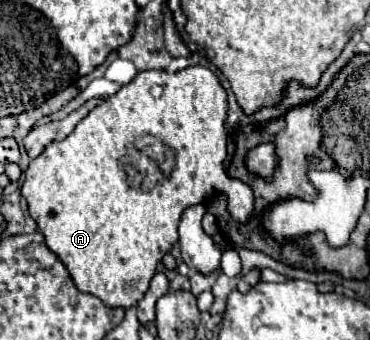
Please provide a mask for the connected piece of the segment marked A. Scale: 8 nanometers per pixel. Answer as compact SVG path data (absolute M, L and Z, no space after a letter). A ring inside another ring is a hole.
M190 66L174 74L164 70L144 70L114 96L102 100L78 122L70 136L60 142L50 142L38 158L30 160L22 184L22 196L26 198L30 216L44 234L48 248L64 262L80 292L94 294L110 308L124 310L136 306L144 298L162 256L178 242L178 222L182 212L194 204L206 204L210 196L228 196L228 190L232 190L232 178L224 172L228 140L226 116L226 92L212 70L204 66ZM144 134L154 134L166 146L176 150L172 176L150 192L132 190L120 164L126 146Z

